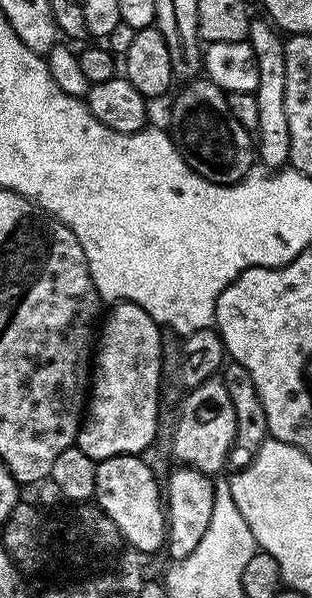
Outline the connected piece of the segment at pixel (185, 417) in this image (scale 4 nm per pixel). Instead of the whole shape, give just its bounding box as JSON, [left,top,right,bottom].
[169,376,237,475]

